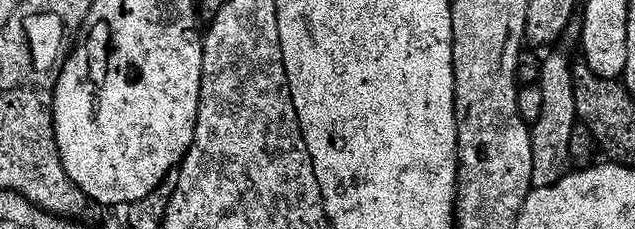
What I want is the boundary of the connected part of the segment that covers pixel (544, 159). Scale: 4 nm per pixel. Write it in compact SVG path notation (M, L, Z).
M559 53L546 58L538 86L544 103L541 106L541 119L537 119L537 123L530 126L533 143L533 186L544 189L556 185L569 169L569 139L573 139L573 131L579 121L572 66L567 66L566 59Z

